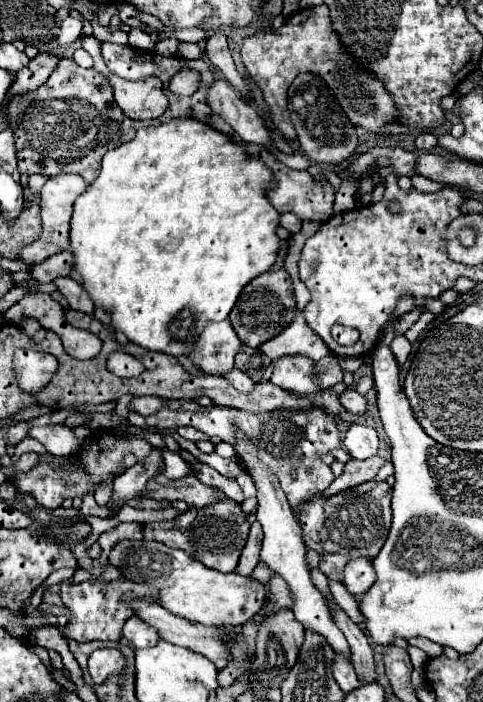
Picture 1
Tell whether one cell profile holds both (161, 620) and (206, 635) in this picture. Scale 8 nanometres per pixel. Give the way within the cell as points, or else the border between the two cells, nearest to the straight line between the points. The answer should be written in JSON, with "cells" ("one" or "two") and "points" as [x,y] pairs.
{"cells":"one","points":[[182,630]]}

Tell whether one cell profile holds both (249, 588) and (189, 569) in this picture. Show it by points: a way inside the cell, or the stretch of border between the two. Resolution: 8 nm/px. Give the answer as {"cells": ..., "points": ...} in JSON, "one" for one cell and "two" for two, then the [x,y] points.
{"cells":"one","points":[[241,591]]}

